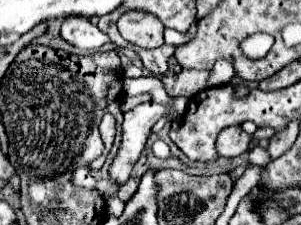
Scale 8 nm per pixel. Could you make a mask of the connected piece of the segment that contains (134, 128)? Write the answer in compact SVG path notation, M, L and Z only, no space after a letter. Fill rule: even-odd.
M154 102L142 103L132 111L124 113L124 123L122 123L124 137L120 151L110 167L112 179L120 183L126 183L130 179L130 171L146 145L146 137L150 135L152 125L164 115L170 115L170 109Z

